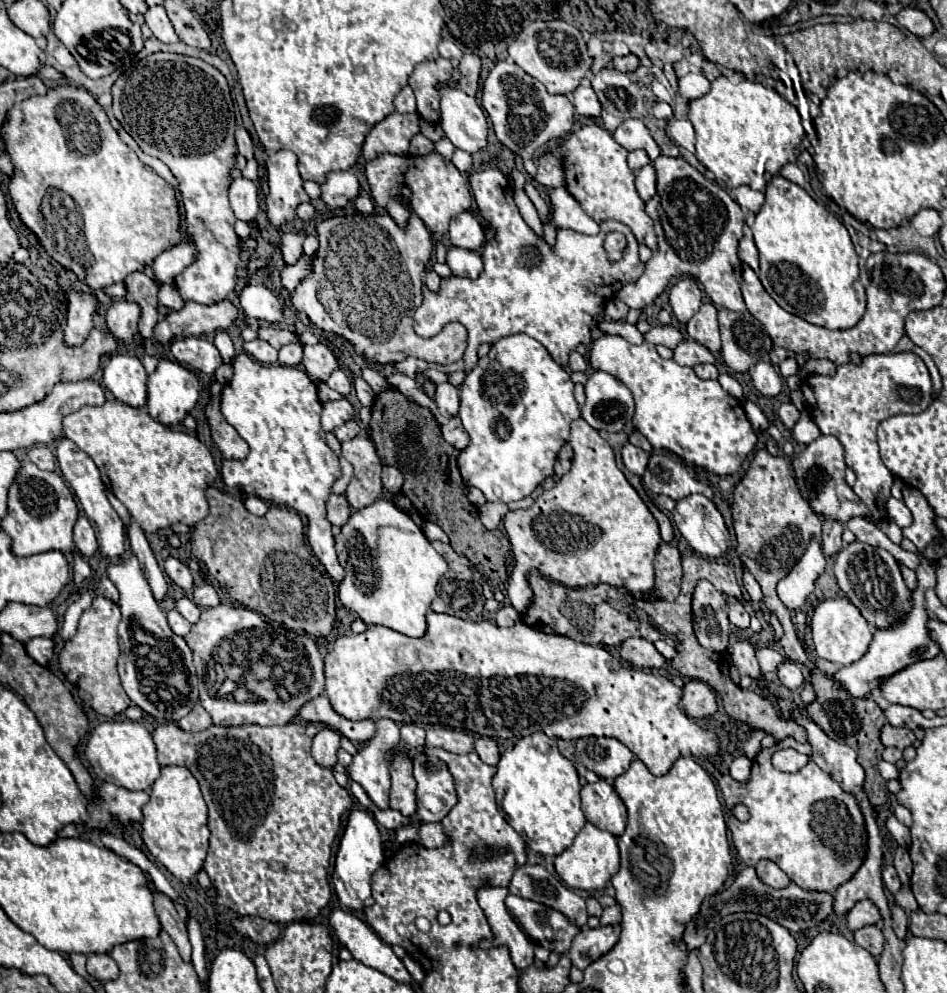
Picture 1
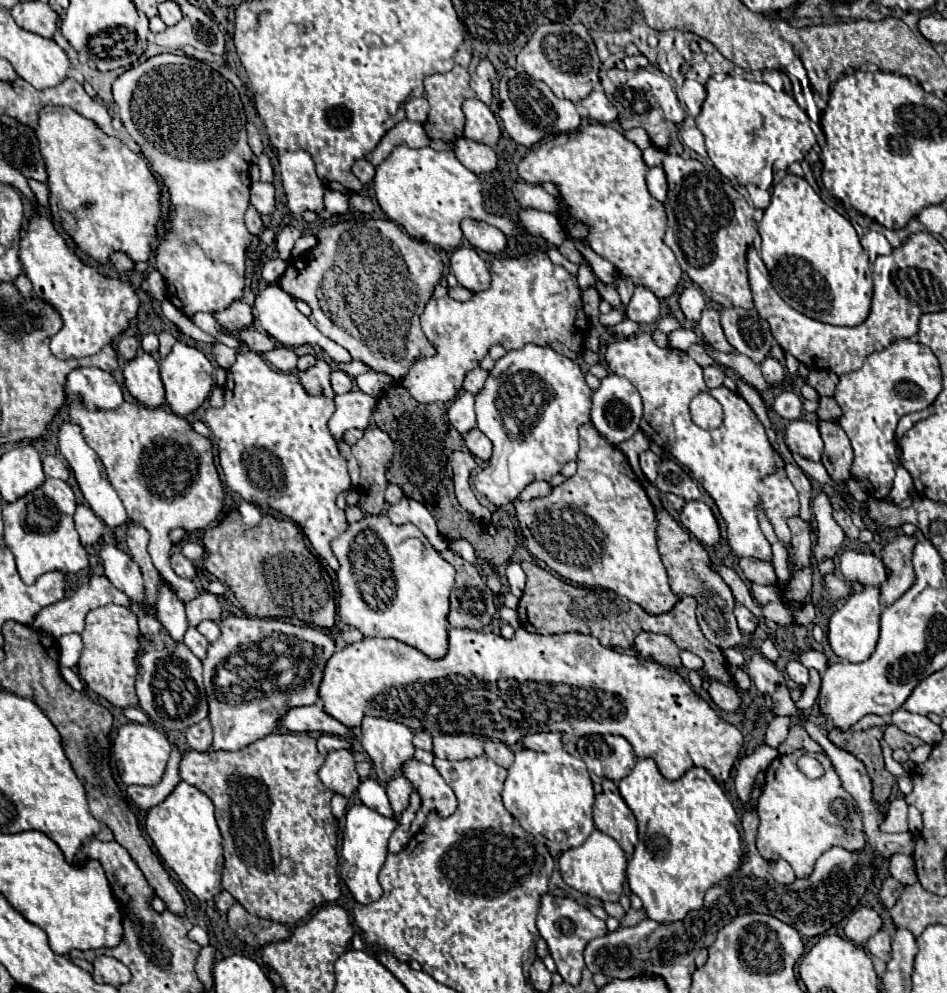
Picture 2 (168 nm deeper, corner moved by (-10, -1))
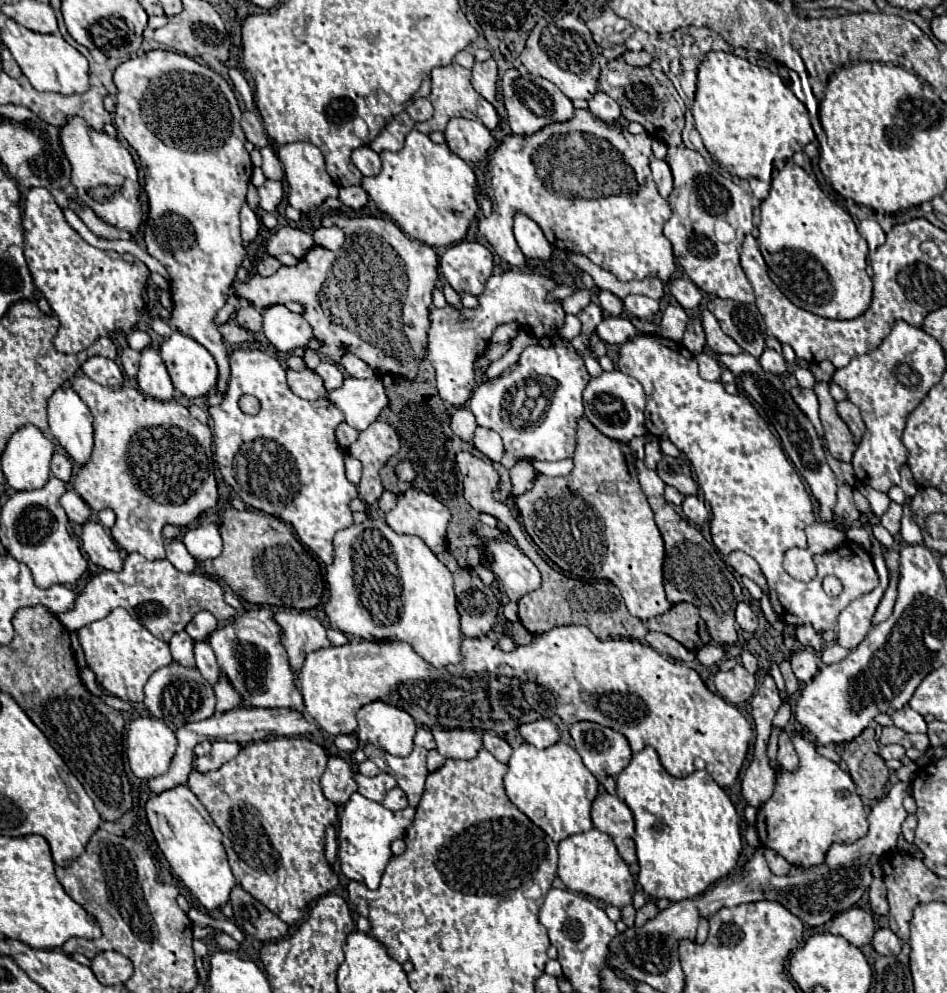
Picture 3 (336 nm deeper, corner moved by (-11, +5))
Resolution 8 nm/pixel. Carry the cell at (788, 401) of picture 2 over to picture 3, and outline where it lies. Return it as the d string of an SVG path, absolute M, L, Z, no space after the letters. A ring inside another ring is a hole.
M791 388L791 394L793 394L793 400L801 406L801 410L809 416L809 420L815 424L817 432L823 434L823 428L821 428L821 422L819 422L819 404L817 404L817 396L811 388Z

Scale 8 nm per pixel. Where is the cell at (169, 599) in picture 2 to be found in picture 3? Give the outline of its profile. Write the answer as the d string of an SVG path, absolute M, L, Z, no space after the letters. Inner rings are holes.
M181 632L181 634L175 634L173 640L169 642L171 646L171 654L173 658L185 666L185 668L195 668L195 658L193 658L193 640L189 638L187 632Z

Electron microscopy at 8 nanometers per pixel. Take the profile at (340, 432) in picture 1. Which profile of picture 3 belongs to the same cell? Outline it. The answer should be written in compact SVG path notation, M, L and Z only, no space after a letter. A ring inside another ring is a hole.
M343 422L343 424L339 424L339 426L337 426L335 436L337 436L337 444L339 444L343 450L347 450L347 448L357 440L359 432L357 432L357 430L353 430L351 426L347 426L347 424Z

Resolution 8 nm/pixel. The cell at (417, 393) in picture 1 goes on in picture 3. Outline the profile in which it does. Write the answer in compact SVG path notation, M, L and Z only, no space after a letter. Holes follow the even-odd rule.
M347 352L347 354L341 356L341 364L343 364L343 368L345 368L353 378L369 378L369 376L375 374L363 360L359 360L359 358L357 358L355 354L351 354L351 352Z

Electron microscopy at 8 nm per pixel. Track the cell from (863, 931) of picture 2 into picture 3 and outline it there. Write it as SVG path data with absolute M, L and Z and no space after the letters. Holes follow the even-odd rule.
M849 908L849 910L841 912L839 916L835 916L831 920L829 932L831 934L837 934L837 936L843 936L853 946L861 948L863 944L871 942L873 934L875 934L873 914L871 912L865 912L861 908Z

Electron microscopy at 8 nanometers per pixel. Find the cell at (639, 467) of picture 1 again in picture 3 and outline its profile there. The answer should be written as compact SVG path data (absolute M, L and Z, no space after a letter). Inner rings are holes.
M649 434L649 440L645 442L645 464L647 464L651 470L655 470L655 466L657 466L659 460L661 460L659 438L655 438L655 436Z

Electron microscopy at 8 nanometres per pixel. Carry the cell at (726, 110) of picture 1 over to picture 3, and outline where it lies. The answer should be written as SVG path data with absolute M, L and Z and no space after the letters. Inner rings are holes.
M707 52L703 56L697 68L697 90L691 112L695 118L695 128L701 134L709 154L739 178L761 178L769 182L775 166L787 162L795 152L803 150L805 144L815 140L805 104L797 100L779 74L755 66L731 52Z

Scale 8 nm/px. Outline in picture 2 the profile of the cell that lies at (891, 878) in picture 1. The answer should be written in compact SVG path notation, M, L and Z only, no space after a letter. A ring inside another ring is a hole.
M886 878L882 882L882 888L880 888L880 902L886 906L886 908L892 908L896 904L896 900L902 896L902 890L904 886L894 880L894 878Z

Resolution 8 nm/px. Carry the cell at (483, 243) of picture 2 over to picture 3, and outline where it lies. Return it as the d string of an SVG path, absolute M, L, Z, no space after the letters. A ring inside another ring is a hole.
M575 110L571 120L547 124L545 128L529 136L507 134L497 146L497 150L491 154L489 162L485 164L485 182L511 182L511 190L495 188L489 192L493 212L489 218L483 218L479 222L479 232L487 238L487 242L507 264L523 270L525 256L519 250L513 236L513 218L515 214L521 212L539 224L539 228L555 248L587 256L595 266L611 272L621 282L643 280L647 276L655 276L661 282L667 282L675 272L675 256L671 250L671 242L663 236L663 226L671 218L671 206L657 192L657 186L649 170L649 156L651 156L651 136L647 132L637 136L629 134L621 126L601 122L599 118L591 116L589 110ZM587 132L593 134L589 164L579 164L577 152L573 150L573 140L569 138Z

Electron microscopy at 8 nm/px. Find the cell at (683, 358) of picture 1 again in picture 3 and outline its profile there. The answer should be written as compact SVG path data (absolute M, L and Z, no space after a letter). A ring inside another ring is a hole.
M689 318L687 328L685 328L685 336L683 336L683 346L691 352L691 354L699 354L705 348L705 332L701 326L701 318Z

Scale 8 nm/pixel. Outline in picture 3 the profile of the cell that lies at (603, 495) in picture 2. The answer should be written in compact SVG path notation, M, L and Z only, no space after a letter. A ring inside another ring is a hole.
M587 418L577 420L577 448L573 456L573 470L567 476L549 478L541 472L535 476L535 484L529 492L517 496L515 504L523 516L523 526L543 554L553 560L561 570L589 578L611 580L623 596L627 610L639 618L649 620L665 614L671 604L663 590L663 538L653 520L653 510L641 492L635 470L635 456L623 442L611 440L601 434Z

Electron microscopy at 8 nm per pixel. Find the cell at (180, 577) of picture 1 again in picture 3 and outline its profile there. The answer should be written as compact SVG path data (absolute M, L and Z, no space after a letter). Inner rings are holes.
M171 540L169 544L165 544L165 552L167 552L167 560L181 572L193 572L195 568L195 558L187 552L185 544L181 540Z

